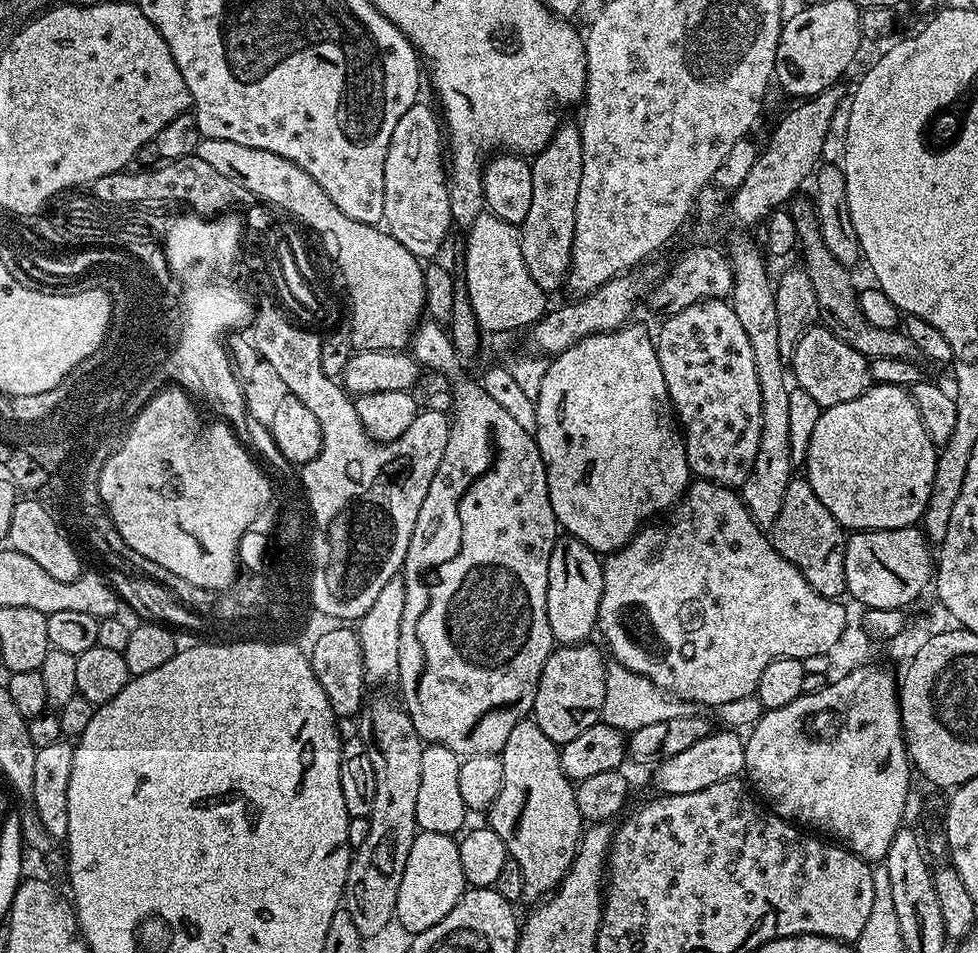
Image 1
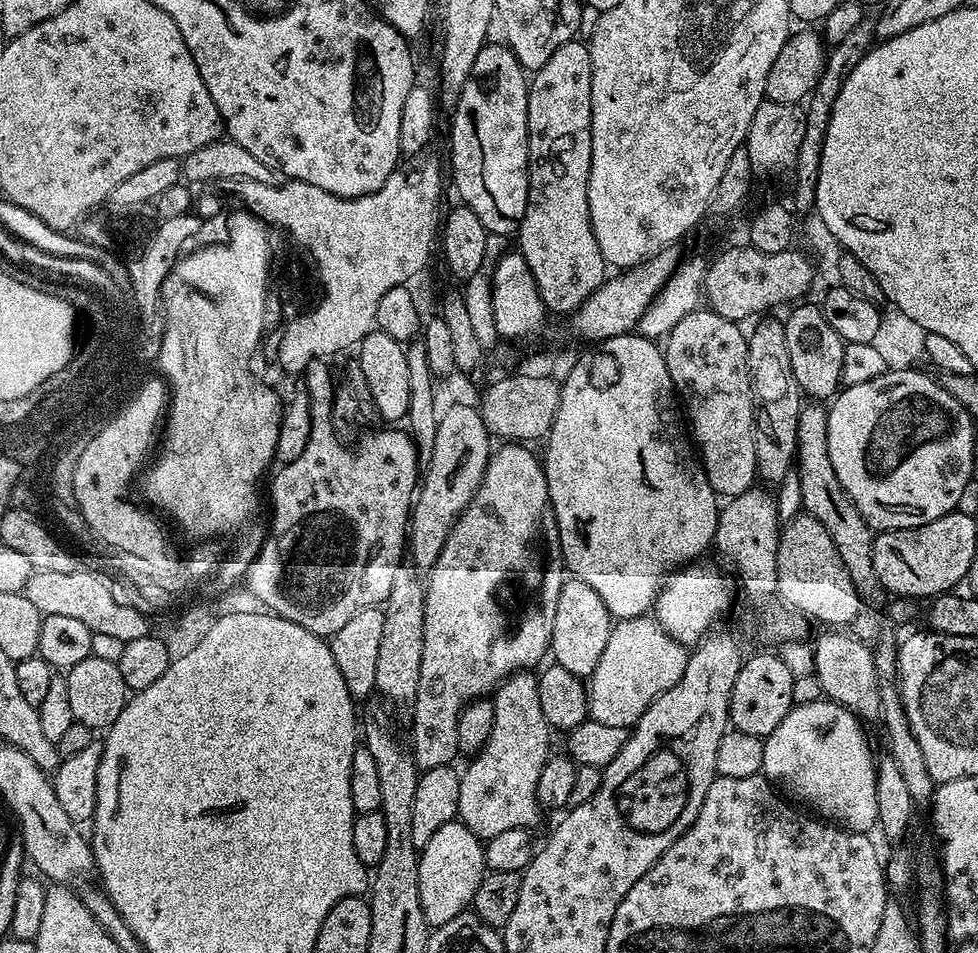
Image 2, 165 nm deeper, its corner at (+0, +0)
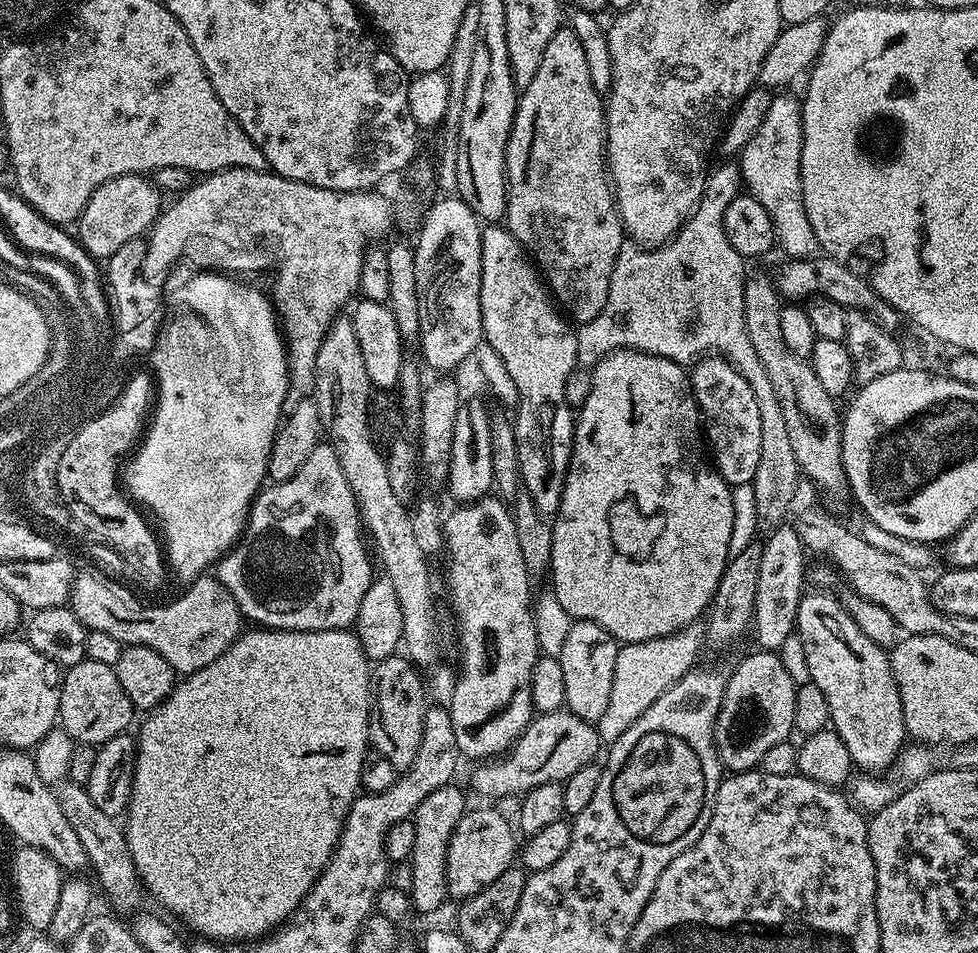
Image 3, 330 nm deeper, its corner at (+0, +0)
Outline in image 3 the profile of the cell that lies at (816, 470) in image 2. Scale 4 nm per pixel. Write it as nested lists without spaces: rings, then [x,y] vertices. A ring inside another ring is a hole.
[[[749,275],[744,281],[744,321],[746,322],[746,332],[750,334],[750,342],[754,345],[754,351],[758,353],[758,358],[762,366],[766,369],[766,378],[774,386],[774,394],[782,406],[782,414],[786,414],[786,430],[790,433],[790,446],[794,450],[797,469],[808,480],[816,483],[816,488],[825,496],[832,500],[835,496],[846,496],[849,493],[846,470],[842,462],[842,442],[840,441],[840,430],[842,427],[841,409],[836,409],[837,401],[826,394],[826,389],[822,382],[818,382],[818,374],[814,374],[811,363],[805,357],[794,354],[788,347],[782,335],[782,297],[774,283],[773,277]]]

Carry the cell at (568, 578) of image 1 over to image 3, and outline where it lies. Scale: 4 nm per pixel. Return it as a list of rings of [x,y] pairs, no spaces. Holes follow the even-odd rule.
[[[589,620],[573,622],[558,657],[566,682],[564,702],[567,711],[578,718],[593,722],[598,722],[602,714],[606,714],[606,706],[610,703],[610,690],[614,683],[614,662],[618,658],[619,649],[618,641],[602,626]]]

